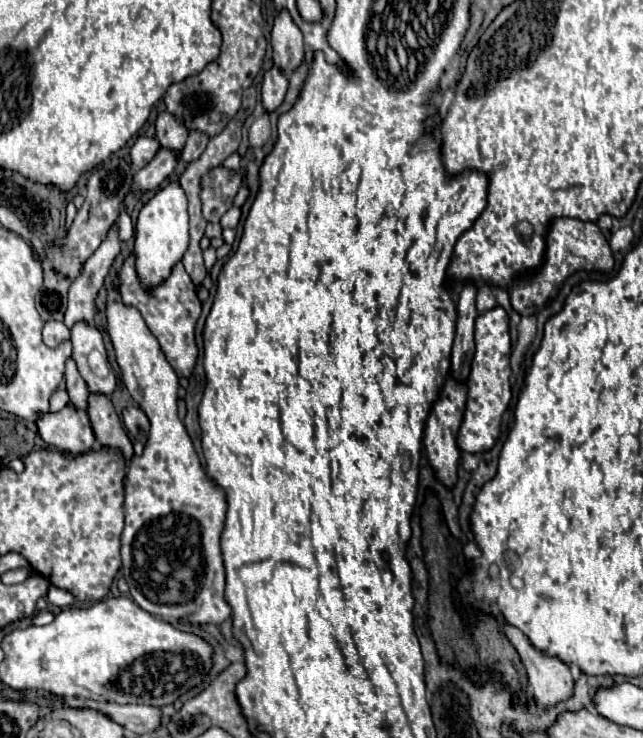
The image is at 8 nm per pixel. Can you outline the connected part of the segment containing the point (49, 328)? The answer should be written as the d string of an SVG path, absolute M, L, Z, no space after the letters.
M47 320L43 326L43 342L47 346L59 346L63 340L69 340L69 328L59 320Z

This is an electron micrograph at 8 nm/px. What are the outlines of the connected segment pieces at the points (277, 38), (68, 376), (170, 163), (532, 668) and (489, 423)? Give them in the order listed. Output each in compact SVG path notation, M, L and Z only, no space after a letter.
M281 10L275 16L275 24L271 30L271 46L273 46L273 62L277 68L297 68L303 62L303 34L293 22L287 10Z
M69 358L65 362L65 380L67 380L67 392L69 392L69 398L71 398L71 404L85 410L89 388L85 384L85 380L81 378L81 374L77 372L77 366L75 366L73 358Z
M159 148L157 156L135 174L133 188L135 190L155 190L157 186L161 186L161 182L175 170L179 162L179 154L181 150Z
M503 622L503 630L521 656L537 702L551 708L557 702L567 700L573 688L569 666L563 660L557 660L557 656L545 656L543 652L537 652L537 648L533 648L533 644L525 640L525 634L519 628Z
M495 306L477 316L475 346L477 348L475 348L475 356L471 362L471 374L467 380L469 394L467 394L467 404L465 404L465 416L457 432L459 448L471 454L487 452L495 444L499 436L499 426L501 426L501 414L507 410L511 402L511 386L509 386L511 334L509 334L507 312L501 306Z

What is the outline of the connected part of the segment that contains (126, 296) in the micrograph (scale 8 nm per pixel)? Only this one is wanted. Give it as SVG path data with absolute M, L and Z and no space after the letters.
M133 252L125 258L121 270L119 270L119 292L121 292L121 300L127 306L133 306L141 312L141 316L147 322L147 328L151 330L151 334L159 340L161 352L165 354L165 358L169 360L169 364L173 366L173 370L179 376L189 378L197 360L197 344L195 344L195 322L201 314L201 302L197 298L195 292L195 284L189 280L189 274L185 272L183 264L175 264L173 272L169 274L169 278L165 282L161 282L157 288L145 290L141 288L139 276L135 272L135 256Z

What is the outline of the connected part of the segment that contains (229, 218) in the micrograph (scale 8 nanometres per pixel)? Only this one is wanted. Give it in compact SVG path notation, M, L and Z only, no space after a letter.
M229 208L229 212L225 212L225 216L221 218L221 226L223 228L235 228L239 224L239 216L241 216L239 208Z

